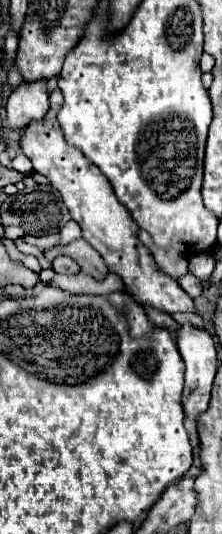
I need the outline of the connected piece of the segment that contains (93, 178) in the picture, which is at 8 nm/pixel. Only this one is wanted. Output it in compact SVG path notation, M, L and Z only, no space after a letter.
M56 87L50 93L50 111L44 115L44 121L32 121L32 125L28 125L28 129L20 137L20 149L32 161L34 171L46 175L52 187L60 191L72 219L82 227L82 237L102 255L102 259L108 263L108 269L124 281L126 291L140 305L152 305L170 315L176 311L194 313L194 301L184 293L176 279L158 269L154 255L140 243L140 229L128 209L116 199L108 179L100 173L100 169L96 169L96 165L92 165L92 161L84 157L80 149L66 143L64 133L56 121L56 113L60 111L60 107L62 91Z

